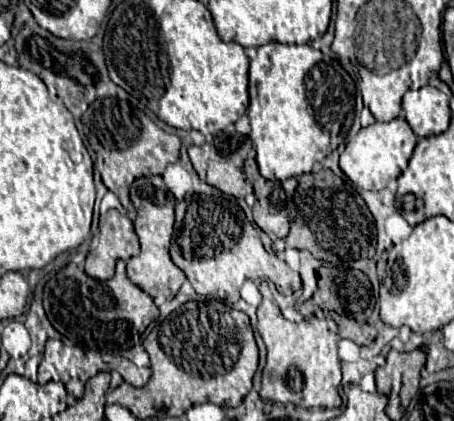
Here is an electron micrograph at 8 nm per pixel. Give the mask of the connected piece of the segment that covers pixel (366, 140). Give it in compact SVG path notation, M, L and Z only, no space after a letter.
M395 118L391 122L375 122L367 128L361 128L359 134L347 142L339 158L339 166L345 176L359 188L383 190L391 178L397 178L407 168L415 144L417 136L413 134L405 118Z

